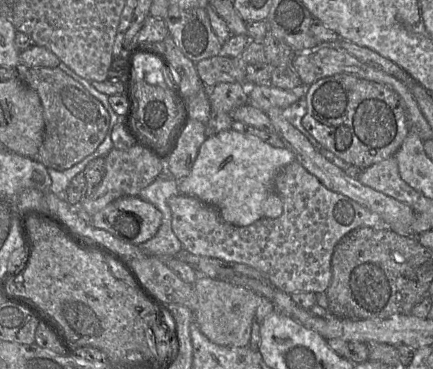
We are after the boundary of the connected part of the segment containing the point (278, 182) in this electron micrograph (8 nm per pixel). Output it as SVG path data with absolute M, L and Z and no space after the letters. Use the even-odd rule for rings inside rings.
M298 161L284 166L274 180L275 191L283 204L283 213L277 219L262 218L243 227L225 222L213 207L195 197L179 194L168 200L172 212L172 229L186 251L204 257L246 264L261 271L273 287L287 294L321 293L328 288L332 272L331 257L334 247L348 232L359 227L390 230L391 226L380 216L354 200L327 189Z

